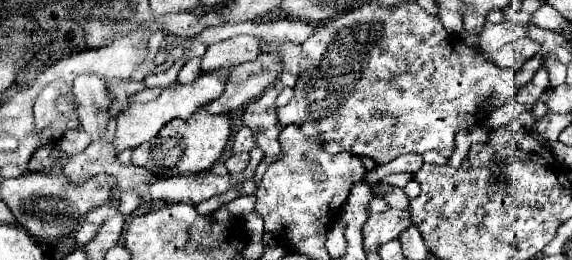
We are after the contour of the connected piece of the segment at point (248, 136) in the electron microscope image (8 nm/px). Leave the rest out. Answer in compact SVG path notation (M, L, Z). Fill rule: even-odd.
M242 126L236 136L234 136L234 142L232 142L232 150L234 152L250 152L252 148L256 146L254 138L252 138L252 132L248 130L248 126Z

